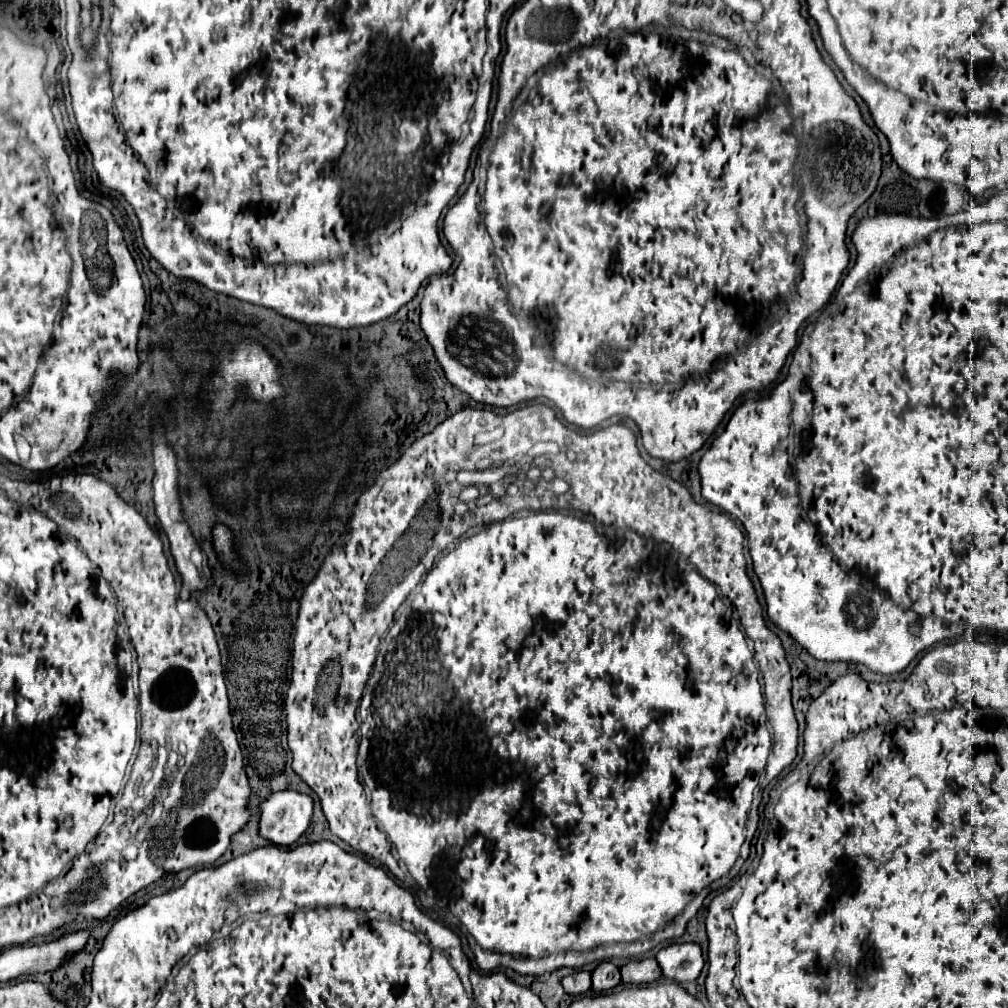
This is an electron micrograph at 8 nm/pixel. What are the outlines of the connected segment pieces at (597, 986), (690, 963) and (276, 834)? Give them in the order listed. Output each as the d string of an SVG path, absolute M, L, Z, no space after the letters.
M610 962L598 964L598 968L592 972L592 990L596 990L596 992L610 990L618 984L620 984L620 970L618 970L618 966L614 966Z
M694 942L684 944L670 944L656 954L656 960L666 978L676 982L696 980L704 966L702 950Z
M294 790L272 792L264 802L260 802L258 830L260 836L278 844L294 844L312 818L312 798Z

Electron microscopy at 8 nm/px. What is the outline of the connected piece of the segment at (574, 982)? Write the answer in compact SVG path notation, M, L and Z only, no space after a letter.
M574 972L562 978L562 986L568 994L584 994L590 990L590 974L588 972Z

